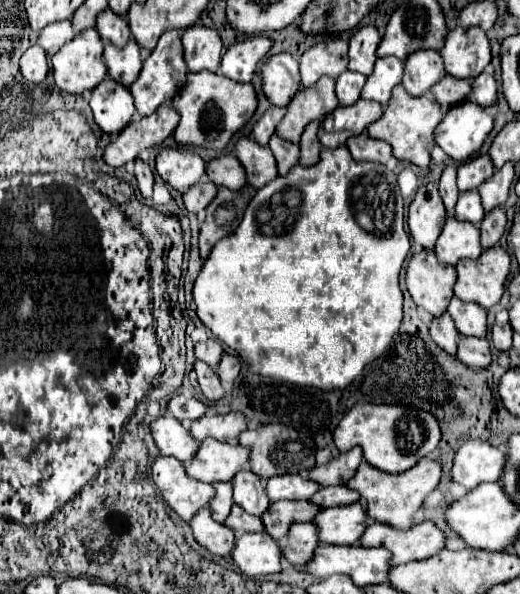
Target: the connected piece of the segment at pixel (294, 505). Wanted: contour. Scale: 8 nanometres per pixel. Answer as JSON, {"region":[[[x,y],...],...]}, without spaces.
{"region":[[[279,500],[271,502],[269,510],[261,516],[261,520],[265,524],[265,532],[271,538],[283,540],[293,522],[311,522],[317,512],[319,506],[311,504],[309,500]]]}

